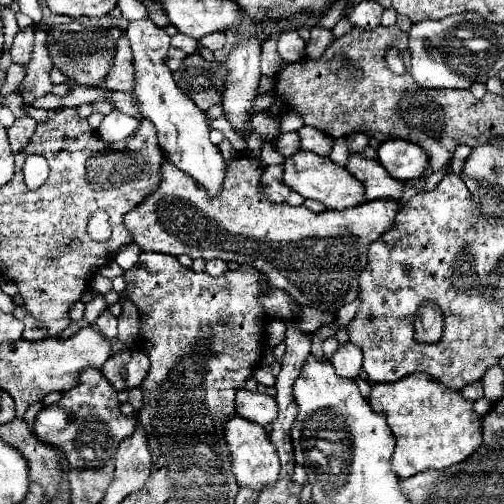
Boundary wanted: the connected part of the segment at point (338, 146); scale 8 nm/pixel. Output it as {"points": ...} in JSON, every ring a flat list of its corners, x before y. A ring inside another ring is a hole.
{"points":[[335,139,329,159,331,159,333,163,337,163,337,165,345,165,345,163,347,163,347,157,349,157,349,149,347,149,345,139]]}

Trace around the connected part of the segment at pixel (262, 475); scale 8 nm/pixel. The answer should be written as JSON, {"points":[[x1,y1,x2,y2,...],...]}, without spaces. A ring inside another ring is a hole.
{"points":[[233,415,225,423,225,439,231,449,231,459,233,459,233,475,239,483,239,487,251,487,261,491,263,487,275,483,279,475,279,459,275,445,269,441,269,435,263,427,255,423,247,423,247,419,239,419,239,415]]}

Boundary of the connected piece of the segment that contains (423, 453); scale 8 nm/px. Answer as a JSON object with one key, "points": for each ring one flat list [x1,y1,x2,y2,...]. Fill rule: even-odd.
{"points":[[423,373,407,375,395,383,375,383,369,405,375,413,385,415,395,437,391,467,401,479,425,469,447,469,481,447,483,425,473,409,473,401,463,399,459,391,451,391]]}

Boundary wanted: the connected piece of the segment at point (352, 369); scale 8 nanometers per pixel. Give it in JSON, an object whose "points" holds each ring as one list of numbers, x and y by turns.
{"points":[[345,343,345,345,339,345,339,349,331,357,331,363,339,377,357,379,363,367,363,353,353,343]]}

